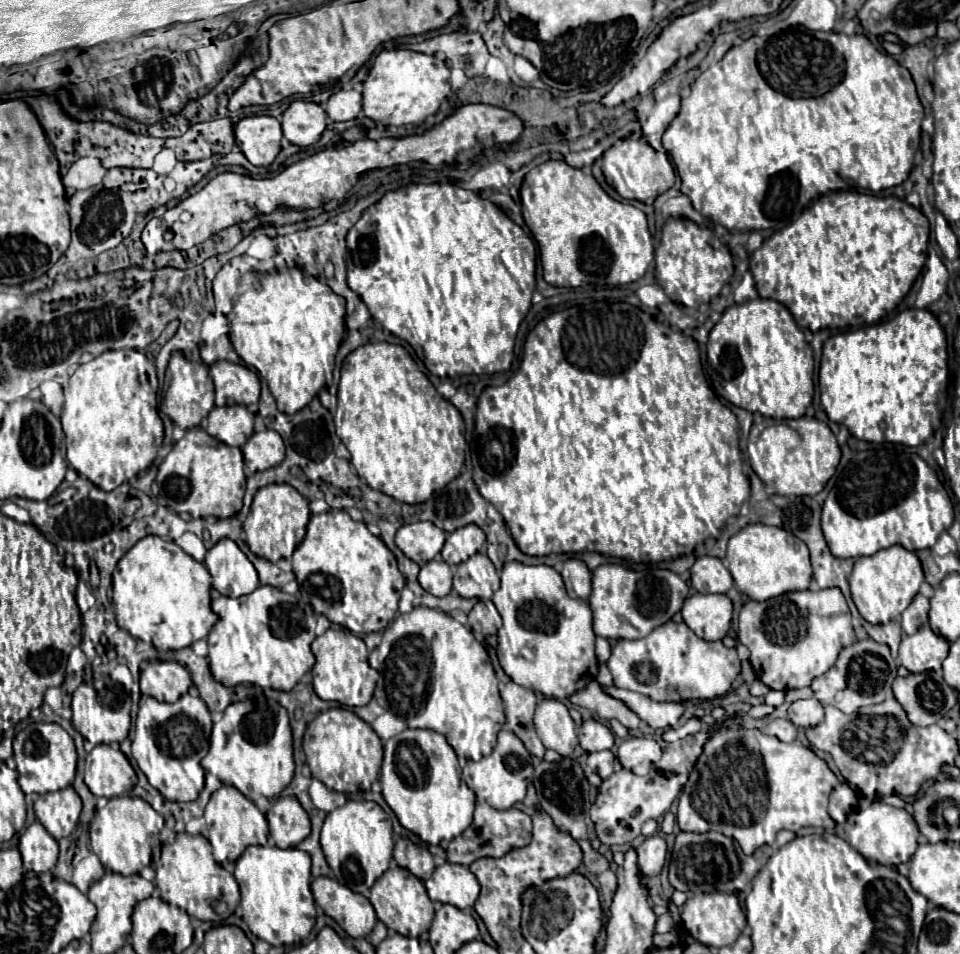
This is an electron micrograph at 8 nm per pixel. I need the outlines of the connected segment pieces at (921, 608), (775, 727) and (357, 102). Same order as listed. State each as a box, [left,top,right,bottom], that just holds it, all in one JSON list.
[[903,594,929,634],[767,718,797,742],[325,90,361,122]]

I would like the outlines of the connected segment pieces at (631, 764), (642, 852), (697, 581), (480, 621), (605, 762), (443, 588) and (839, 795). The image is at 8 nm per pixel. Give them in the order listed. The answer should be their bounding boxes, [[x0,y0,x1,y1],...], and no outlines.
[[617,738,661,774],[637,834,667,876],[691,556,733,594],[467,601,502,640],[587,750,615,780],[419,558,453,596],[829,784,857,824]]

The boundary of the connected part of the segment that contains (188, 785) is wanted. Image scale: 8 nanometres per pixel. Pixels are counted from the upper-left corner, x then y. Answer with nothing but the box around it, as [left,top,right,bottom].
[133,696,213,802]

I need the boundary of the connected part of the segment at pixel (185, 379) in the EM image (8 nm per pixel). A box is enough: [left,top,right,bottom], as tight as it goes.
[161,352,215,430]

